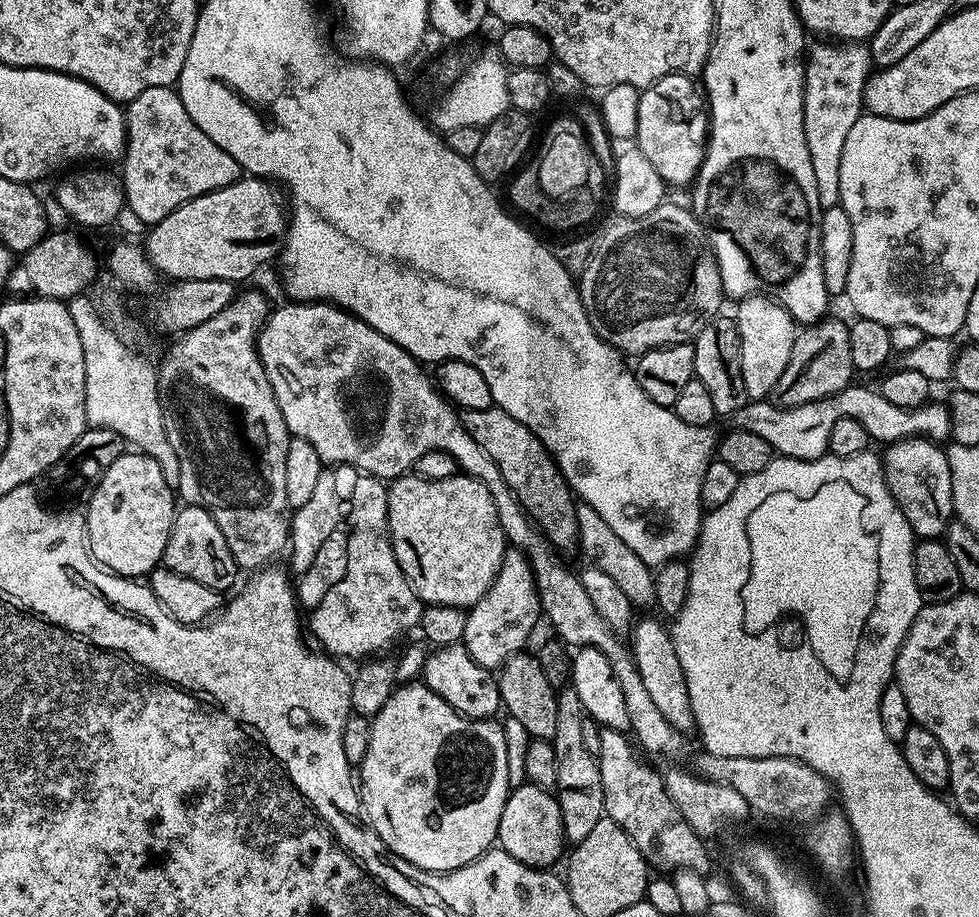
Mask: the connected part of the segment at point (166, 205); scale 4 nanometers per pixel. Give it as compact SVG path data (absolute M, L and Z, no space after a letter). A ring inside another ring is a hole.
M175 87L151 88L142 90L138 98L127 101L126 123L128 126L128 142L124 146L122 163L122 183L127 211L133 212L145 226L162 222L174 209L180 208L188 200L198 198L207 192L222 190L235 180L241 179L242 169L238 161L218 142L211 140L206 133L186 114L186 106L182 106L182 98Z

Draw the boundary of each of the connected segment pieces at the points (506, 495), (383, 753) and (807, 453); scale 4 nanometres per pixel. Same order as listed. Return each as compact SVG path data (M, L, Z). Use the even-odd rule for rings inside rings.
M331 302L287 303L281 308L271 309L268 320L260 327L256 349L266 370L266 378L270 378L270 386L282 410L282 418L286 418L289 433L298 438L306 438L306 442L310 442L310 446L318 450L325 465L349 464L363 472L369 472L371 476L378 476L385 482L391 482L397 476L415 469L416 460L422 458L422 454L445 452L453 456L457 469L463 475L474 477L490 490L494 510L498 510L498 522L507 543L523 552L532 567L536 590L540 595L540 607L546 620L552 623L552 628L556 631L553 633L565 644L577 649L602 650L602 654L606 654L606 662L610 662L610 670L614 670L614 678L618 678L618 686L622 686L626 715L630 717L630 732L638 744L640 739L639 747L644 747L656 756L678 755L684 748L685 733L679 732L670 722L666 722L666 718L662 718L658 705L650 698L646 685L638 674L631 647L625 641L624 644L620 641L623 640L621 633L610 630L610 626L602 622L602 614L594 610L579 575L575 571L571 572L560 561L562 558L557 549L540 533L540 529L528 517L510 486L506 486L506 478L502 478L502 470L494 466L490 454L486 454L486 450L482 450L482 446L478 446L478 442L474 442L474 438L466 434L466 426L462 426L460 421L460 412L434 387L433 377L424 373L425 365L391 338L378 334L366 322L343 308L337 308Z
M404 682L390 694L389 701L386 702L380 710L378 710L376 716L371 717L370 720L372 729L370 730L370 746L366 746L366 758L362 758L362 762L358 765L358 791L360 793L360 807L362 809L363 819L366 821L367 827L373 828L378 834L378 838L387 846L388 851L393 852L396 856L400 856L406 862L410 862L414 866L418 866L422 870L427 872L453 872L458 870L462 866L466 866L470 862L474 862L483 852L488 851L489 848L493 847L497 843L500 835L500 823L502 822L502 810L506 806L508 801L509 786L508 786L508 775L506 774L506 734L504 733L503 727L495 719L491 720L472 720L468 716L464 716L454 708L450 706L450 702L446 702L442 698L438 698L438 694L434 694L434 690L430 690L422 682Z
M843 388L838 394L822 398L818 402L806 402L793 408L779 408L767 399L753 400L742 406L734 417L735 427L750 430L750 434L758 434L766 438L766 442L774 445L775 451L782 456L792 456L795 460L817 460L828 452L830 429L838 418L854 418L866 426L869 437L873 441L881 440L887 446L897 440L923 438L933 442L944 442L952 435L950 430L950 414L947 403L929 402L921 408L903 408L894 406L894 402L886 402L882 394L875 388Z

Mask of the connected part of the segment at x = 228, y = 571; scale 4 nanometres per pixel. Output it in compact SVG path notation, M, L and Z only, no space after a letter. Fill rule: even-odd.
M191 506L181 507L177 511L162 564L186 578L194 578L194 582L202 582L202 586L217 590L230 587L238 575L236 559L230 546L226 546L226 538L222 538L222 530L218 530L218 522L214 522L206 510Z

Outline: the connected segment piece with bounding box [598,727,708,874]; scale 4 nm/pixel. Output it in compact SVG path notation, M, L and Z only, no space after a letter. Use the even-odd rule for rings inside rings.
M601 727L600 737L602 750L598 759L607 819L618 822L618 826L626 826L626 834L653 869L672 867L672 870L707 873L708 848L704 845L707 843L680 812L674 812L675 803L666 790L663 775L636 757L637 749L625 733Z

